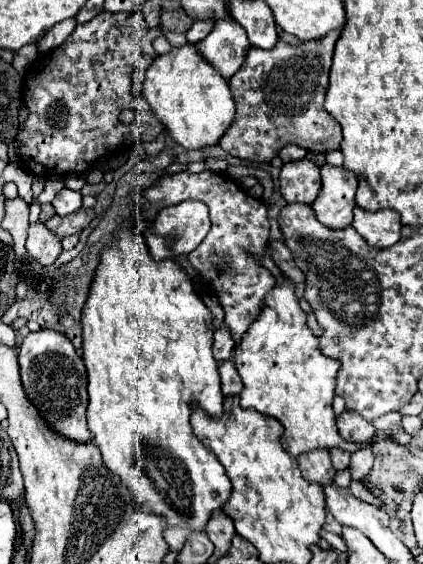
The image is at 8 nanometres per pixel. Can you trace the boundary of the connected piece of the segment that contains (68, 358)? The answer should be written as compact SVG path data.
M39 329L37 333L29 333L23 343L19 345L19 365L21 365L21 379L23 387L29 393L29 399L39 405L43 417L47 423L53 425L57 433L63 433L65 437L71 437L73 441L89 441L91 431L87 429L87 371L81 361L81 357L75 353L71 341L53 329Z

